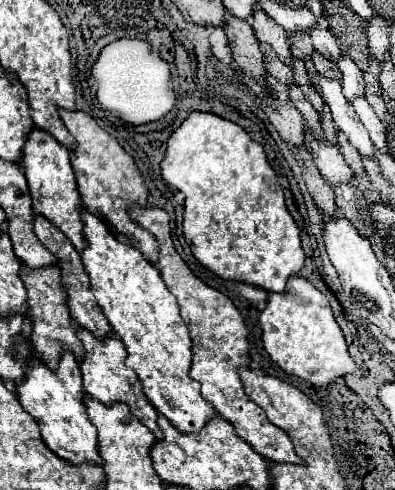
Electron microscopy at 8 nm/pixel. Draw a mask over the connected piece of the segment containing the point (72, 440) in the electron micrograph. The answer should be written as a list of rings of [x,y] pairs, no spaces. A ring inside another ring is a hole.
[[[18,341],[16,351],[20,357],[30,359],[30,367],[26,371],[26,377],[22,383],[18,383],[16,393],[18,401],[28,411],[38,427],[40,427],[40,437],[44,439],[46,447],[56,453],[60,459],[66,459],[72,465],[100,465],[104,467],[104,459],[98,453],[98,441],[96,441],[96,427],[90,423],[86,415],[86,405],[84,405],[84,389],[82,389],[82,373],[80,365],[74,359],[72,353],[64,353],[64,357],[58,363],[58,369],[52,371],[48,369],[40,359],[30,355],[28,341]]]

